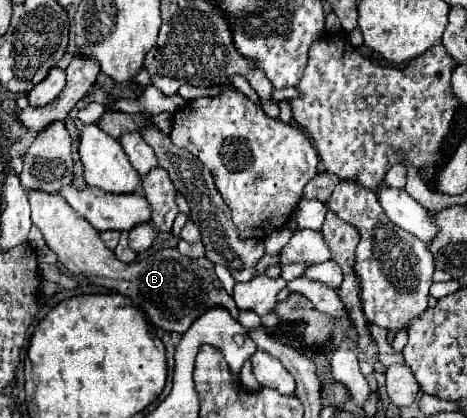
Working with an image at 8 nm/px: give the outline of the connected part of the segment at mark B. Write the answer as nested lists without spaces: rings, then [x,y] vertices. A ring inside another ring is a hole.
[[[30,190],[28,200],[32,204],[32,224],[42,232],[48,248],[56,252],[58,260],[72,274],[82,274],[98,286],[106,286],[118,290],[122,296],[128,296],[134,306],[144,312],[152,328],[182,334],[208,306],[224,306],[236,318],[238,308],[232,296],[222,288],[218,276],[212,274],[212,262],[206,256],[192,260],[182,256],[176,248],[164,248],[140,258],[140,262],[124,264],[104,246],[98,230],[94,230],[94,226],[90,226],[84,218],[78,218],[60,194]]]

